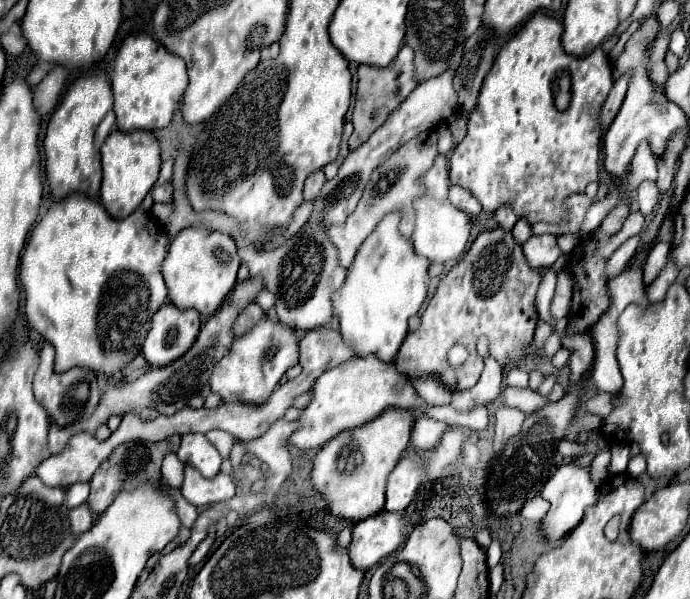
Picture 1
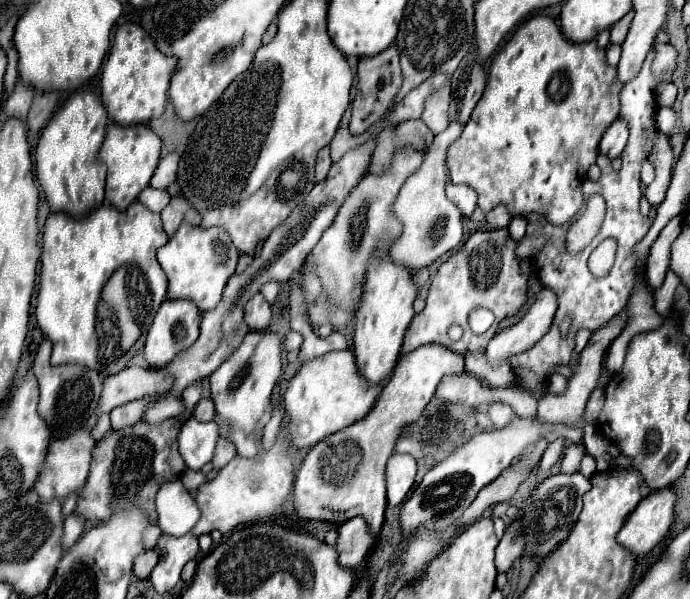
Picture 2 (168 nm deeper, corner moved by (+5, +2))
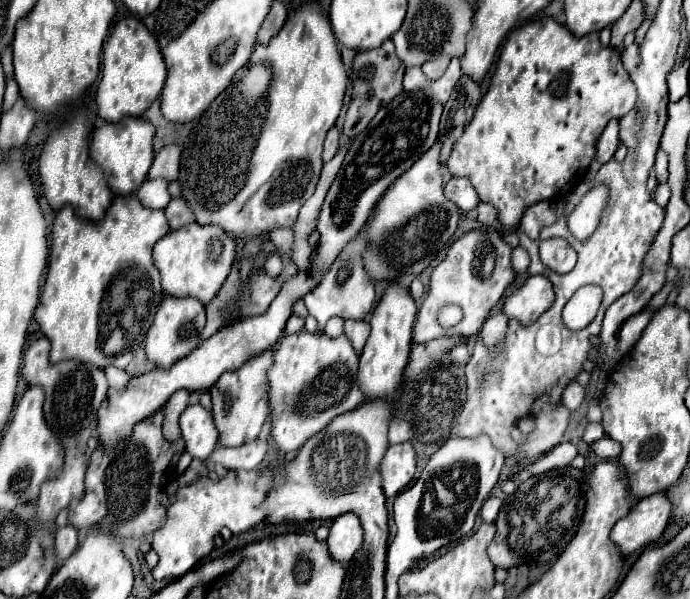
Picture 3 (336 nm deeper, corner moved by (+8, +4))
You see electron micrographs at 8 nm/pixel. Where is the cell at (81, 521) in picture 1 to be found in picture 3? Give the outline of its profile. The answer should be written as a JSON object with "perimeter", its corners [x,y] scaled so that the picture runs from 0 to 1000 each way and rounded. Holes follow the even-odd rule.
{"perimeter":[[[97,875],[91,881],[83,885],[83,895],[80,895],[80,918],[83,918],[83,935],[88,942],[88,935],[94,935],[94,928],[103,928],[112,915],[112,881]]]}

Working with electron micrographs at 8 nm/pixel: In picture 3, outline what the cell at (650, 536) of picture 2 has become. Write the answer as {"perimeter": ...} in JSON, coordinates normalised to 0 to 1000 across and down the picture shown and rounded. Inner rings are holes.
{"perimeter":[[[961,821],[949,828],[929,831],[912,855],[912,861],[900,865],[888,885],[886,902],[897,912],[897,918],[909,928],[920,918],[955,902],[961,891],[972,858],[972,838]]]}

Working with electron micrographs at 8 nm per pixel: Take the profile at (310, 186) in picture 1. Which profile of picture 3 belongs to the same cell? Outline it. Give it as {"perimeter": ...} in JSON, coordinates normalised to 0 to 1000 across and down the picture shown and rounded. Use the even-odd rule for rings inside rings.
{"perimeter":[[[480,214],[474,220],[471,240],[468,240],[468,270],[477,270],[486,260],[488,247],[491,247],[491,217],[488,214]]]}

